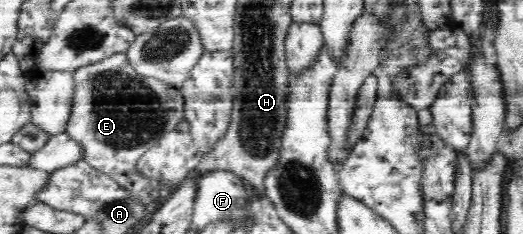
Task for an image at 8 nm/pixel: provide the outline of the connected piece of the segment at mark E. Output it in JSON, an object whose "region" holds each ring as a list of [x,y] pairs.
{"region":[[[122,52],[81,67],[75,73],[75,82],[72,115],[65,131],[84,145],[82,158],[92,168],[132,191],[142,203],[150,203],[150,192],[160,189],[162,183],[142,175],[137,170],[138,160],[159,137],[185,119],[181,89],[139,74]]]}

